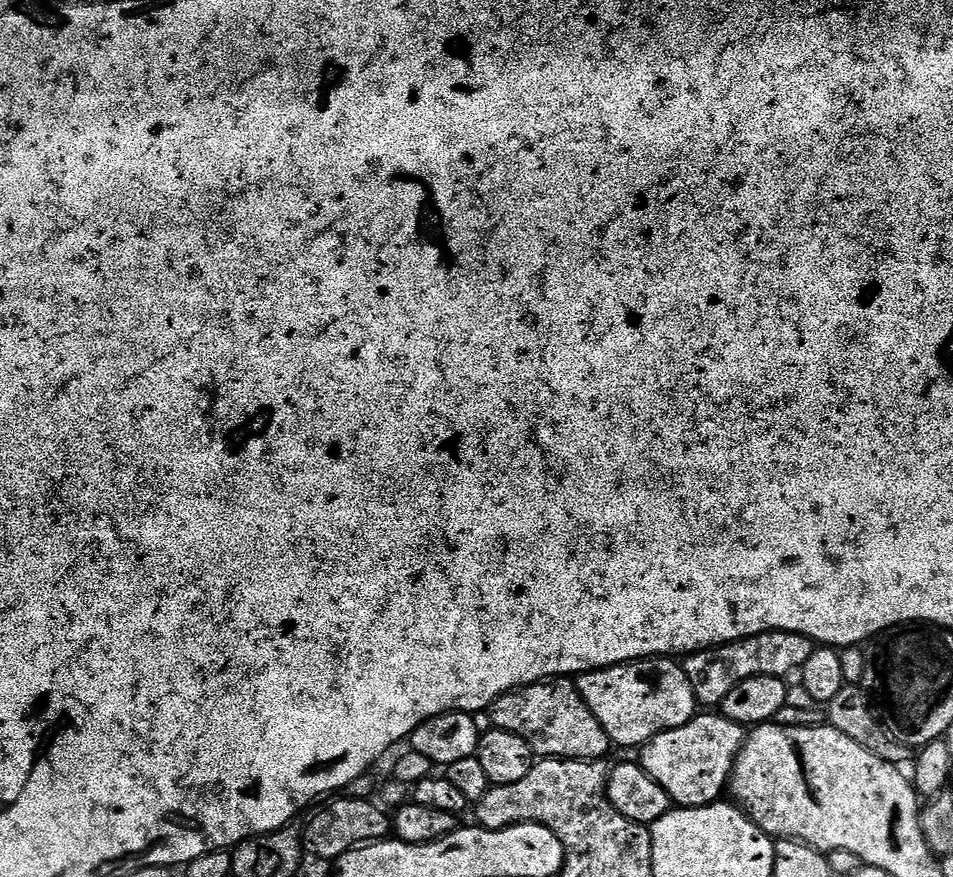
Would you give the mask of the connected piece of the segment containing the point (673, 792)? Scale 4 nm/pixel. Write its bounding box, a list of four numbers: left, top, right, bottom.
[638,714,746,808]

